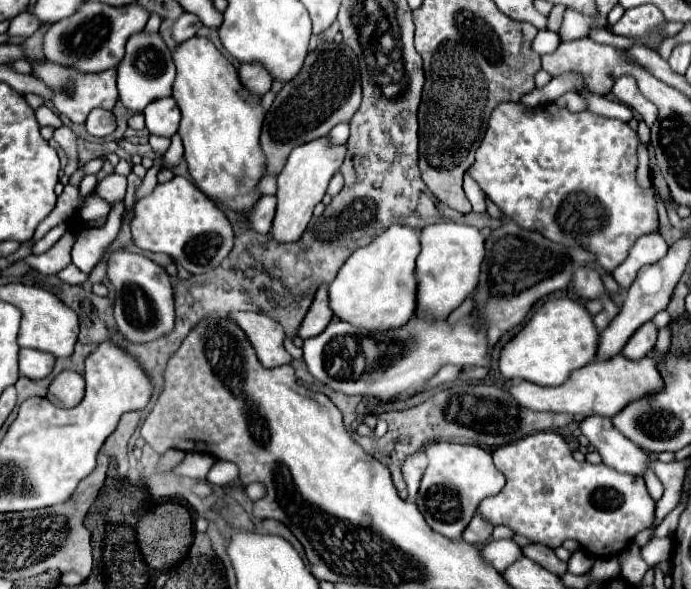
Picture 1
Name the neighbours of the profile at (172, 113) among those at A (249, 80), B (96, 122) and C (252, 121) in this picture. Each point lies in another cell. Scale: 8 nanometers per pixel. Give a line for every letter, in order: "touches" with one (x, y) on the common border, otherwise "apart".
A: apart
B: apart
C: touches (179, 110)

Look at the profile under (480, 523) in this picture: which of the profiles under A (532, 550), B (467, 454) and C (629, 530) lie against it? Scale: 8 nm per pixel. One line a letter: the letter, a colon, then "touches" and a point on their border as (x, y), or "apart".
A: apart
B: touches (467, 526)
C: touches (486, 518)

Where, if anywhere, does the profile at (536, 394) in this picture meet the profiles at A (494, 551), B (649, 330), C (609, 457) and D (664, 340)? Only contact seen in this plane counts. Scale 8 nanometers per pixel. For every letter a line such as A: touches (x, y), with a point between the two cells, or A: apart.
A: apart
B: touches (636, 358)
C: touches (597, 414)
D: touches (655, 355)

